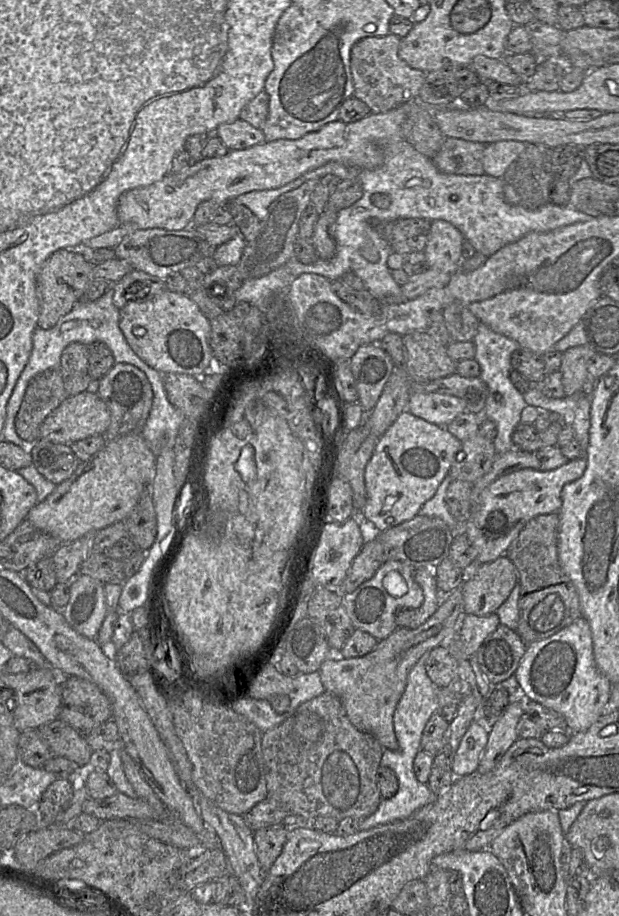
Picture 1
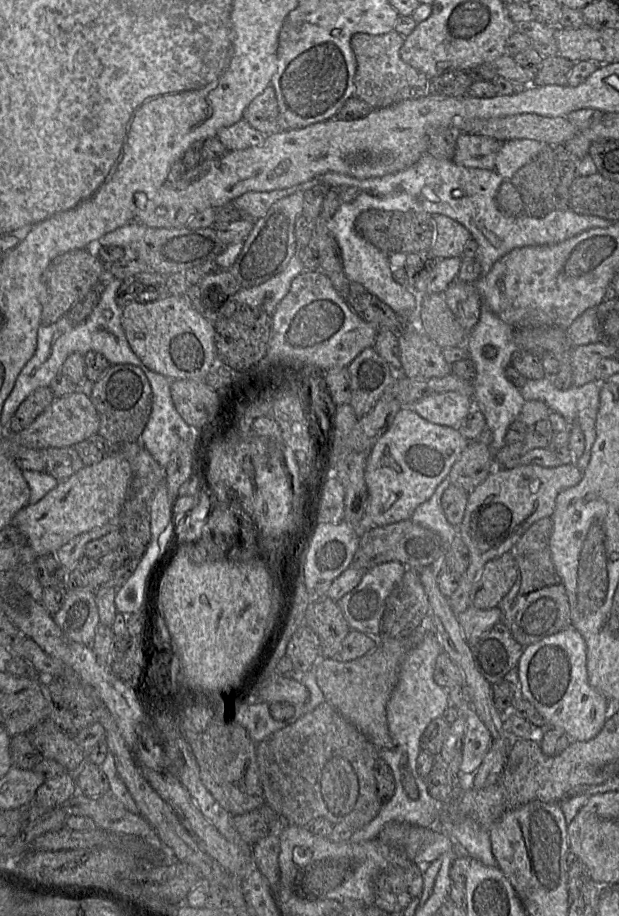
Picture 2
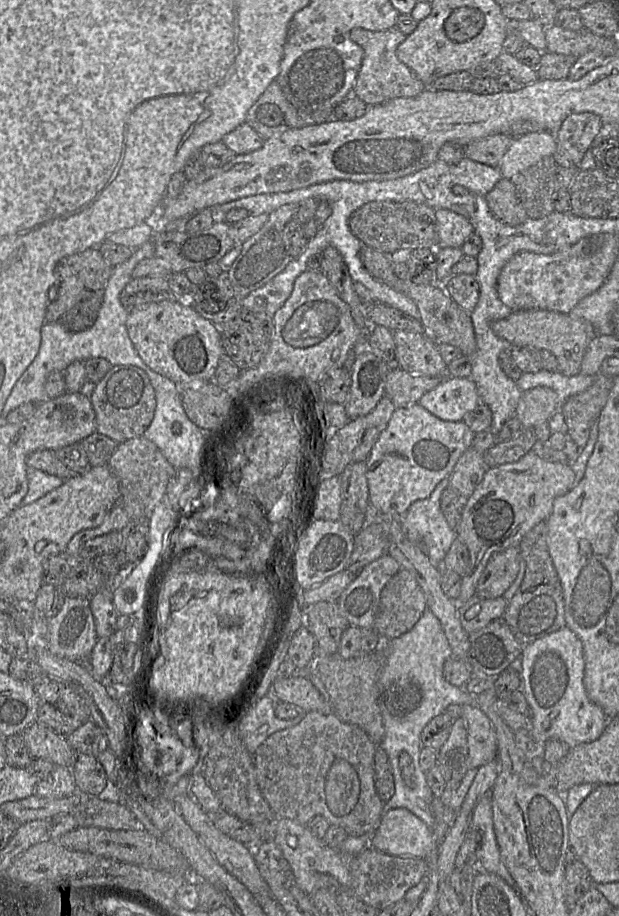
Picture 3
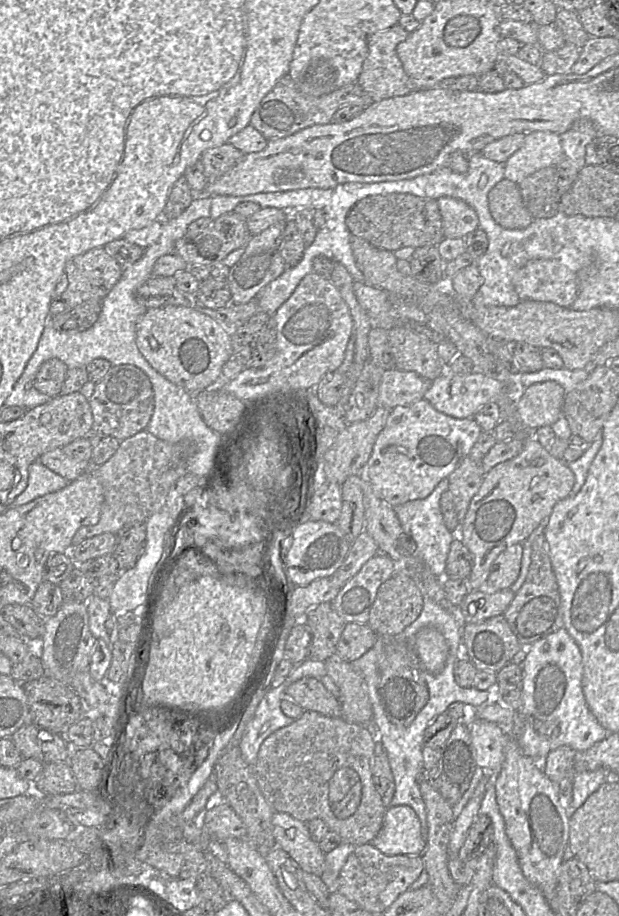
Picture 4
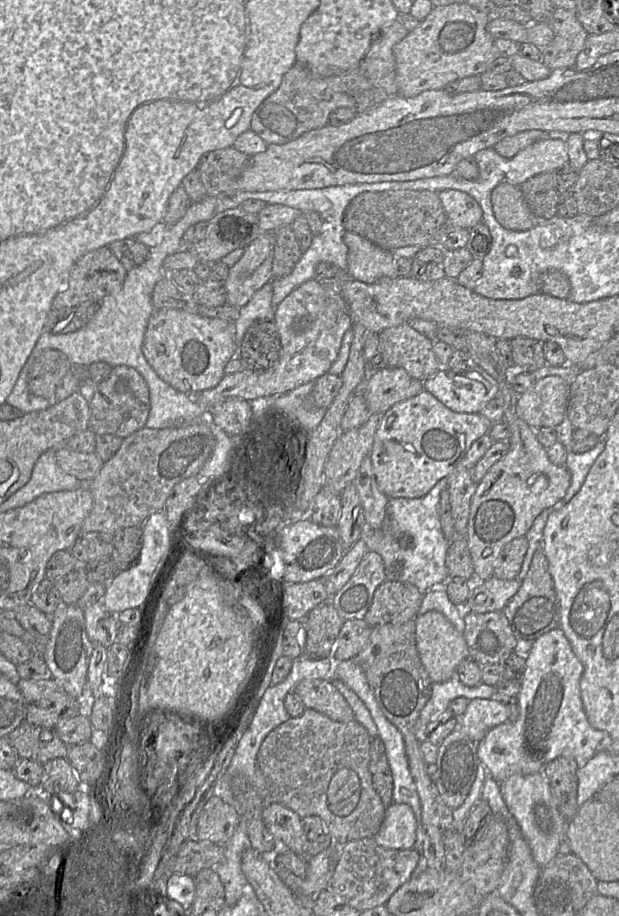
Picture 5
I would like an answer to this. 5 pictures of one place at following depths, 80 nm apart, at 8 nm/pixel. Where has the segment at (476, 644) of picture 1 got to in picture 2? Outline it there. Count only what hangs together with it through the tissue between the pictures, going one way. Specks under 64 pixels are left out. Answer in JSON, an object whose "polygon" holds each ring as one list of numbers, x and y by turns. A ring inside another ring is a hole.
{"polygon":[[469,606,457,617,467,643,475,642,483,632,503,619,502,612,498,607,481,610]]}

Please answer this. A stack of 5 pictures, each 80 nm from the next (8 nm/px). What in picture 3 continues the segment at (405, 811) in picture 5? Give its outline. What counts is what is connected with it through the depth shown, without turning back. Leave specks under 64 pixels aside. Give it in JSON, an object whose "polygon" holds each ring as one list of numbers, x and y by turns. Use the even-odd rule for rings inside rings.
{"polygon":[[396,808,382,816,371,838,370,847,395,857,426,859,436,848,432,829,405,808]]}

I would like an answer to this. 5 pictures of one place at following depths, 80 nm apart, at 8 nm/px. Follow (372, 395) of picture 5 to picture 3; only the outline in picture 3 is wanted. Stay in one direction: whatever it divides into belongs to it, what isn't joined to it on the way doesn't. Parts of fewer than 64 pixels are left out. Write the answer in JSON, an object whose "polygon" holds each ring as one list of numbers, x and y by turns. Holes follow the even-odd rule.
{"polygon":[[399,368,392,369,386,378,385,396,396,408,406,407,418,403,419,399,435,388,442,379,442,377,410,374]]}

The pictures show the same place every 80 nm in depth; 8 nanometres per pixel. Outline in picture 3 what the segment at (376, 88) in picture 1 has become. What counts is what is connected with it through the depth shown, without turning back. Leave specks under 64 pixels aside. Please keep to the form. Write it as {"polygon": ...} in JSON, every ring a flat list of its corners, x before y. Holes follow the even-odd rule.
{"polygon":[[396,26,381,31,364,28,351,30,350,38,364,51,353,94,369,106,383,104,395,98,414,97,427,88,397,56,397,47,406,39,406,36]]}

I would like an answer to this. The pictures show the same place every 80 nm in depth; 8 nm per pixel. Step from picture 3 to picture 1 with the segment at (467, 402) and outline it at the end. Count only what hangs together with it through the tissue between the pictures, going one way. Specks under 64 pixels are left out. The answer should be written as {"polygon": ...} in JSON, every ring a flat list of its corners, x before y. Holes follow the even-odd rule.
{"polygon":[[411,393,406,409,429,423,445,427,466,411,466,403,463,399,448,394]]}

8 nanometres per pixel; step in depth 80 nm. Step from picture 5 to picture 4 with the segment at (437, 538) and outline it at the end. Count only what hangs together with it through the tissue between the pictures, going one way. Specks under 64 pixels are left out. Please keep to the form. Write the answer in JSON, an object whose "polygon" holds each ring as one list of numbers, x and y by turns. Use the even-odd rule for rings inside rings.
{"polygon":[[448,478,442,479,432,493,424,499,408,501,394,507,394,511,400,521,404,534,406,534,416,545,412,554,421,558,430,571,438,578,444,578,446,560,450,545,456,536,445,525,440,510,441,494,448,489]]}

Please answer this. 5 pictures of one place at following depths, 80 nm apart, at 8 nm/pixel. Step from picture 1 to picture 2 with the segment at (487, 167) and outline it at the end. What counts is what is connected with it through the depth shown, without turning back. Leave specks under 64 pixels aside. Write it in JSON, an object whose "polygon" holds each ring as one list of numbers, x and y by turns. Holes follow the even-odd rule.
{"polygon":[[517,139,517,140,510,140,506,141,501,144,500,149,497,153,496,159,495,159,495,171,500,174,504,180,510,180,511,177,515,174,515,172,527,164,532,158,534,158,545,146,547,145,543,142,532,140,532,139]]}

